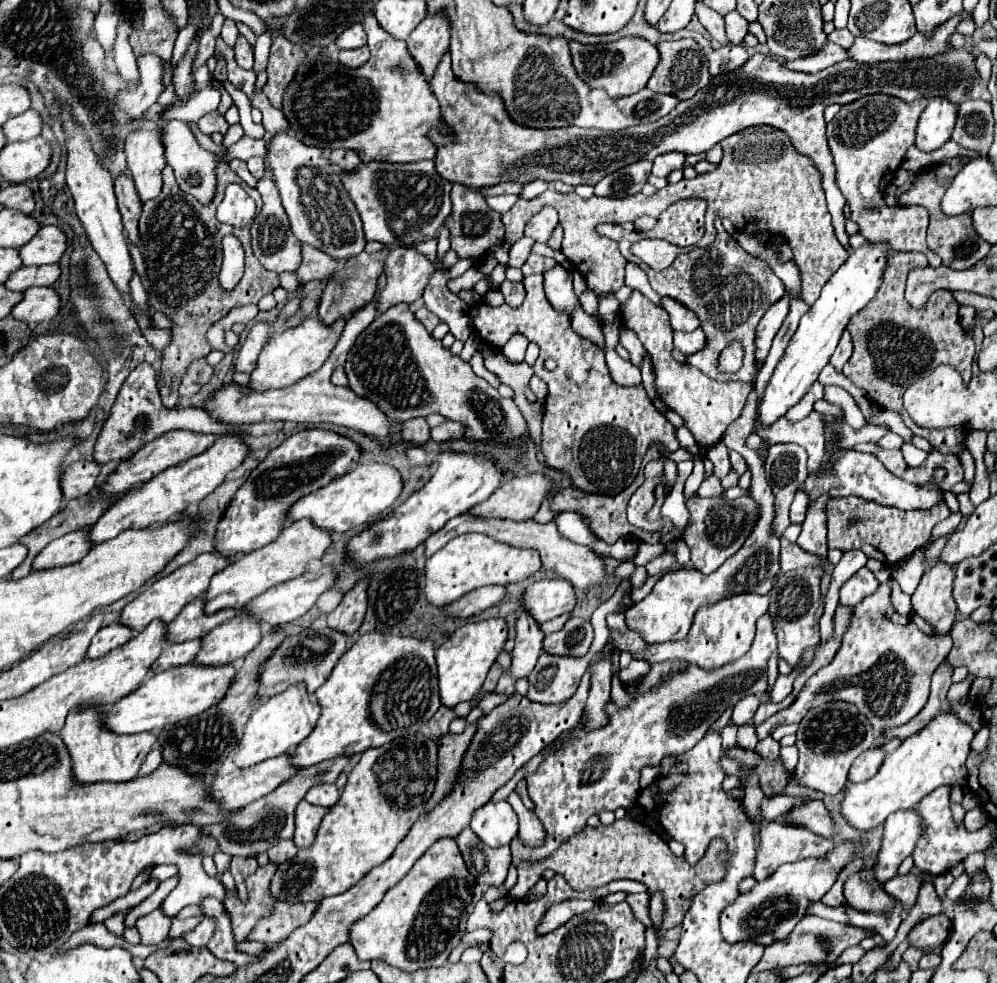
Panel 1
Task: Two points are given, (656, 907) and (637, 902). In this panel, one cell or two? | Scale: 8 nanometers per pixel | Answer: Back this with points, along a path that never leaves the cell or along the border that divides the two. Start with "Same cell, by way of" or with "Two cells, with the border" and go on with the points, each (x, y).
Two cells, with the border (651, 895), (649, 912), (654, 928)

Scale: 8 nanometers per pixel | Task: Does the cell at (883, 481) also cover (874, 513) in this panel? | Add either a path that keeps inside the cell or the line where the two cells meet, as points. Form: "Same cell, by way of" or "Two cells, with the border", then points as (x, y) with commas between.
Two cells, with the border (832, 497), (858, 496), (865, 500), (877, 502), (877, 504), (900, 508), (901, 510), (931, 509), (935, 504), (943, 500)

